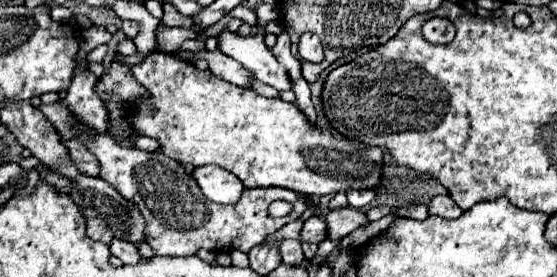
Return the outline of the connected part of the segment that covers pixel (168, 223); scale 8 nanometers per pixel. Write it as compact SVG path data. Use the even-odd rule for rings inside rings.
M72 112L70 118L74 138L100 160L100 178L114 184L122 196L134 200L140 212L144 212L144 218L148 220L148 244L156 256L192 256L198 248L216 252L238 248L248 252L250 248L262 244L268 234L296 220L306 210L300 194L286 188L246 188L236 204L216 204L200 192L196 180L178 162L170 160L162 152L144 152L120 146L108 132L96 132L94 128L76 120ZM78 130L84 132L78 134ZM274 200L292 202L294 210L284 218L270 218L268 204Z

